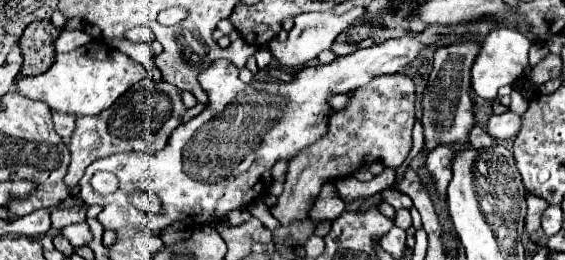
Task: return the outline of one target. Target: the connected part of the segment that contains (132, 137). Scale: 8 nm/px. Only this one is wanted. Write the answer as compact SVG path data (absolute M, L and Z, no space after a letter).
M145 78L137 82L129 92L125 92L121 98L113 102L111 108L97 116L81 116L77 118L75 132L71 134L67 142L67 148L71 152L71 164L65 176L67 186L77 186L85 168L105 156L119 154L119 152L149 152L149 150L161 150L171 132L181 124L185 106L181 102L181 92L177 86L161 80L153 82L151 78Z

